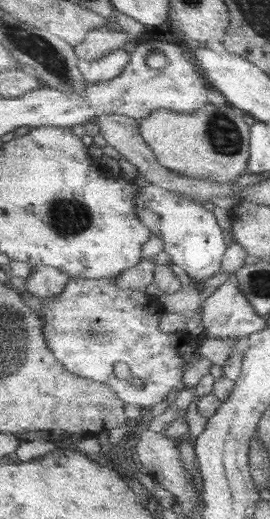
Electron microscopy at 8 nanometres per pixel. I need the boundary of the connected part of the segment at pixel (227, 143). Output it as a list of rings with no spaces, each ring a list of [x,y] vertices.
[[[207,104],[204,108],[197,110],[194,114],[180,114],[179,112],[174,112],[168,108],[158,109],[152,113],[152,116],[140,120],[140,128],[142,136],[146,141],[146,144],[149,144],[152,147],[152,150],[155,152],[159,163],[182,176],[187,176],[188,178],[209,178],[209,180],[214,180],[215,182],[227,182],[227,184],[233,184],[236,180],[245,172],[250,162],[250,126],[244,122],[244,116],[246,116],[245,110],[240,110],[235,106],[226,104],[223,108],[222,106],[216,106],[216,104]]]

